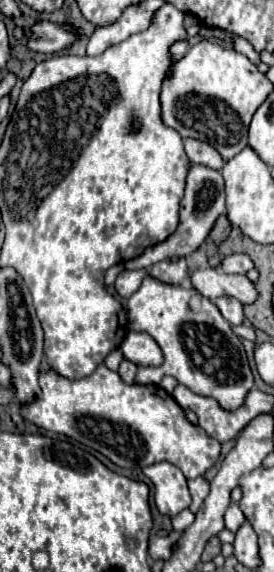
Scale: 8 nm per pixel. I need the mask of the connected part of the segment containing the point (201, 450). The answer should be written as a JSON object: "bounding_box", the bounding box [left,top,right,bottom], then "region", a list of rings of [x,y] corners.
{"bounding_box":[21,364,221,478],"region":[[[103,364],[83,380],[67,380],[53,370],[43,372],[39,380],[41,396],[21,406],[21,414],[39,428],[65,434],[97,450],[121,468],[135,468],[137,460],[141,468],[155,462],[171,462],[185,478],[197,478],[219,458],[221,444],[211,440],[203,428],[191,426],[181,406],[159,386],[123,384],[119,374]]]}

